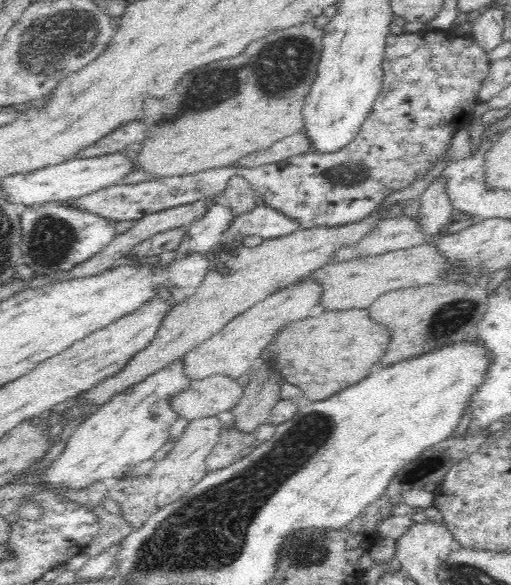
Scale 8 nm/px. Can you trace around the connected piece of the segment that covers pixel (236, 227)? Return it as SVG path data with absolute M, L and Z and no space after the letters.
M256 206L250 213L236 215L223 236L224 243L238 245L246 235L258 235L264 240L288 235L300 228L298 221L267 206Z

